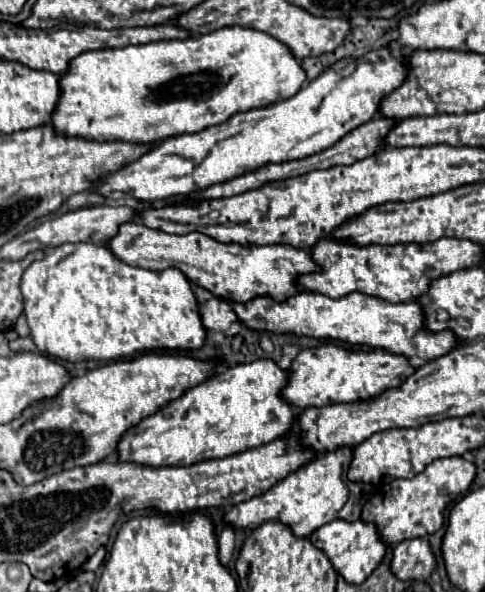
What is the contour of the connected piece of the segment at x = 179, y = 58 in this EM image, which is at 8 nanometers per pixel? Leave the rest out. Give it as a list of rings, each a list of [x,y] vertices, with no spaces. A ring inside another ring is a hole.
[[[224,27],[182,41],[156,41],[120,49],[84,51],[76,55],[70,61],[68,71],[62,73],[58,81],[60,95],[50,121],[54,133],[62,137],[82,137],[98,143],[126,141],[152,145],[168,137],[196,133],[210,125],[224,123],[242,111],[270,107],[296,95],[304,81],[306,73],[286,45],[256,29]]]

